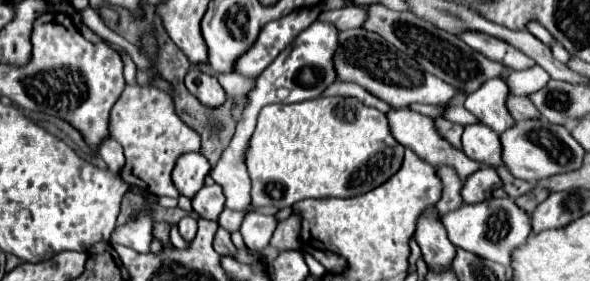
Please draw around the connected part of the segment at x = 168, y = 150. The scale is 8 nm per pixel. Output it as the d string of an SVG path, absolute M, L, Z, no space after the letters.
M126 85L121 98L111 110L111 136L123 146L127 164L121 172L129 186L137 186L155 196L179 198L171 172L175 160L185 152L197 152L199 134L175 114L172 98L153 86Z

